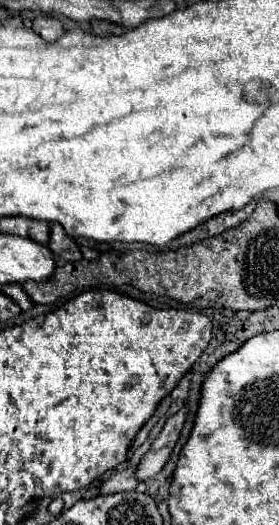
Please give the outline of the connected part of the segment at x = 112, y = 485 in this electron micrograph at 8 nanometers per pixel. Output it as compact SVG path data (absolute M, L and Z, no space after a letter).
M127 467L119 473L115 473L109 481L103 483L101 487L101 493L117 493L117 491L133 491L133 489L127 489L127 487L137 487L139 485L139 479L135 477L135 467Z

